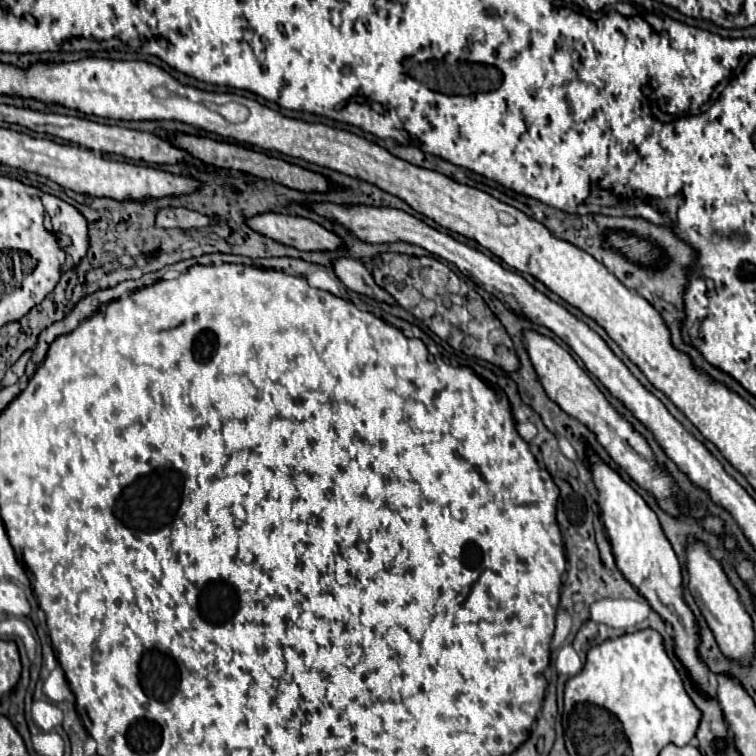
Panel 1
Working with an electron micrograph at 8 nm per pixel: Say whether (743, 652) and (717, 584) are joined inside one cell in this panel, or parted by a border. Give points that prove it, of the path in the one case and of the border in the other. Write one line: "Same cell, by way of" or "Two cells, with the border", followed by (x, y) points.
Same cell, by way of (742, 645), (718, 598)

